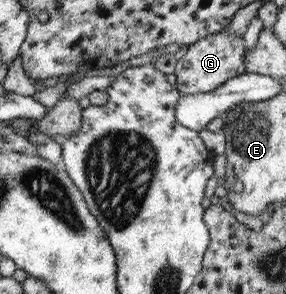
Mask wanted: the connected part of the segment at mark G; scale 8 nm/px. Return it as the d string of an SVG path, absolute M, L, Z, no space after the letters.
M225 28L206 35L199 41L187 46L186 53L176 60L173 70L176 91L183 94L183 96L203 94L215 90L228 79L241 75L245 72L243 63L244 50L241 36L229 36L225 32Z

